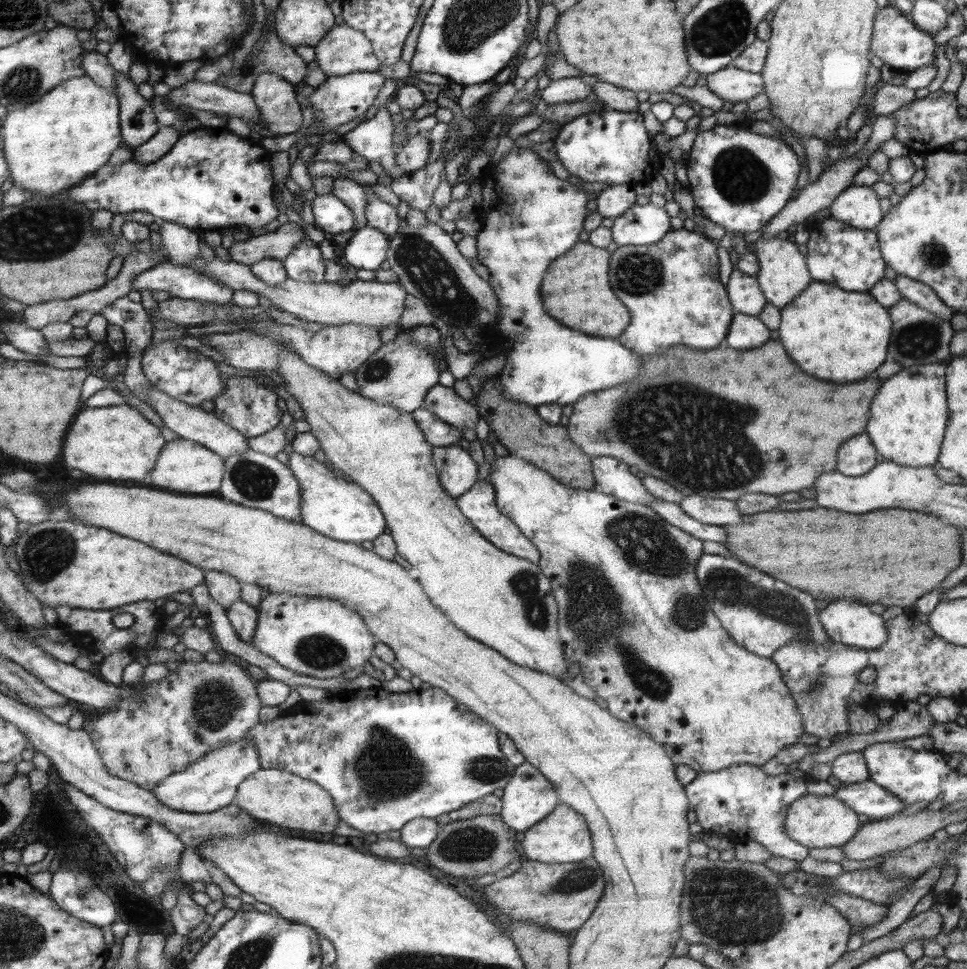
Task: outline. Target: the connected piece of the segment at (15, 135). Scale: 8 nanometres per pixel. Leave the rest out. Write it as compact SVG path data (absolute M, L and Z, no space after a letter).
M84 74L58 84L33 104L9 112L2 132L14 185L33 195L50 196L68 191L105 167L108 156L123 140L118 100L116 92L100 87Z

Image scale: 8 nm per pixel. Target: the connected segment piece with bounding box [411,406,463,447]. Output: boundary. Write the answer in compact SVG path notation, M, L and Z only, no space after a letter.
M424 406L411 414L418 422L418 428L425 433L426 439L434 447L458 445L459 438L463 435L462 430L446 424L432 412L424 410Z

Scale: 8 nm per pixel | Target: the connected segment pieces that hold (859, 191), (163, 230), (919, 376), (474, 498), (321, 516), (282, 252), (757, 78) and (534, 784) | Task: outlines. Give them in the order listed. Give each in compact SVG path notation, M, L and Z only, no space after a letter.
M870 186L846 187L829 206L831 217L854 228L875 230L882 220L878 194Z
M159 221L159 236L164 251L174 265L186 265L199 257L199 236L194 230L170 221Z
M915 364L904 367L898 374L882 382L878 388L878 396L874 396L874 416L870 416L870 424L866 424L866 434L874 444L878 444L877 452L886 460L894 461L907 467L925 467L937 464L938 454L944 440L946 427L949 424L949 408L946 406L946 364Z
M479 478L465 495L458 496L457 504L458 508L465 513L465 516L469 517L470 523L474 524L474 527L478 528L478 531L482 533L482 536L492 541L496 547L501 548L502 551L512 553L514 556L519 556L524 560L538 564L538 560L541 560L541 552L538 551L538 547L532 543L530 537L526 537L522 533L518 525L513 520L510 520L510 517L507 517L497 507L496 500L497 489L494 488L494 484L486 479Z
M292 451L288 464L302 486L302 523L324 536L354 544L378 539L386 530L386 518L377 501L361 485L338 478L333 470L312 456Z
M288 221L274 232L252 236L243 242L235 241L227 252L233 261L245 265L251 265L264 259L284 262L284 258L296 247L296 244L303 238L303 234L306 233L302 226Z
M728 66L724 70L706 74L707 86L720 99L731 102L744 102L765 92L765 81L761 73Z
M524 761L517 770L510 782L503 788L504 794L501 797L502 808L501 819L515 831L528 831L536 823L540 823L560 804L560 797L553 783L530 762Z

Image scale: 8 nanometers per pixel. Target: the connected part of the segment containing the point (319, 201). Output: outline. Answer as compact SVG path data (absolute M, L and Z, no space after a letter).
M333 193L316 195L312 200L312 212L316 227L328 236L348 232L357 226L353 209Z

